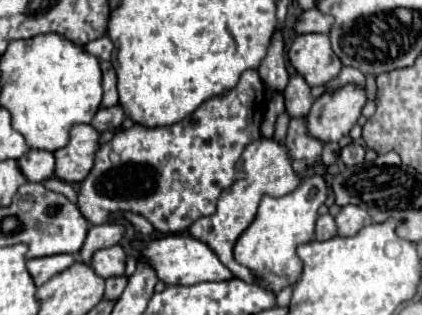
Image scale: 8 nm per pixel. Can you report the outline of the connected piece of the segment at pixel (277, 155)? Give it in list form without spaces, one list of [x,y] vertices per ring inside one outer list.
[[[260,138],[246,146],[246,150],[242,154],[242,172],[244,172],[244,178],[236,180],[234,186],[230,186],[228,190],[224,190],[220,194],[216,212],[210,216],[198,218],[196,222],[192,222],[192,226],[188,230],[194,238],[202,238],[202,242],[206,242],[218,254],[218,258],[222,258],[222,262],[226,262],[226,266],[230,270],[234,270],[236,278],[254,284],[254,282],[258,282],[256,274],[250,268],[246,268],[234,260],[234,244],[240,238],[240,234],[252,224],[260,198],[264,194],[270,194],[270,196],[290,194],[292,190],[296,190],[302,184],[304,176],[294,170],[288,148],[282,142],[276,142],[274,138]]]

